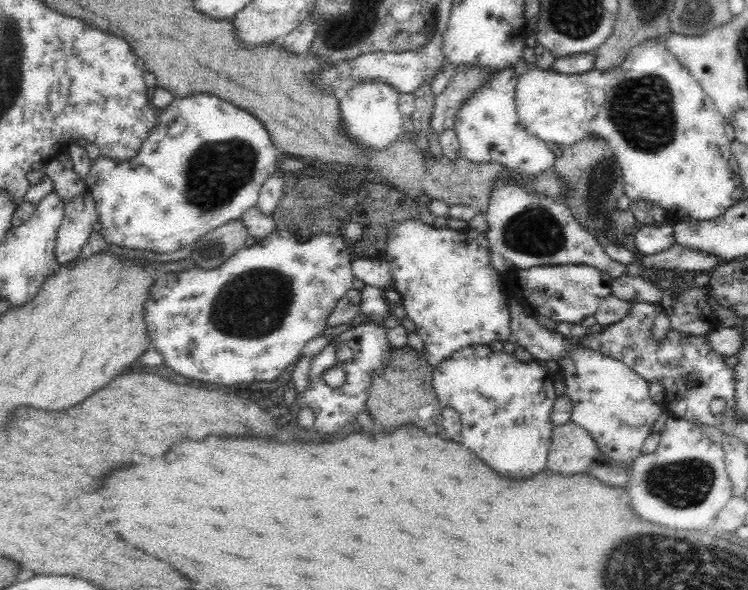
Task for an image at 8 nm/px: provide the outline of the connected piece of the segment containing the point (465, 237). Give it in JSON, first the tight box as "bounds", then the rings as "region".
{"bounds":[383,220,512,367],"region":[[[407,220],[390,229],[386,252],[383,255],[395,282],[395,291],[400,296],[407,318],[412,320],[417,333],[425,344],[425,357],[436,367],[452,354],[470,345],[486,345],[492,340],[506,342],[512,338],[511,312],[508,306],[504,275],[494,269],[490,254],[493,252],[487,236],[471,229],[452,230],[449,227],[432,227],[416,220]]]}

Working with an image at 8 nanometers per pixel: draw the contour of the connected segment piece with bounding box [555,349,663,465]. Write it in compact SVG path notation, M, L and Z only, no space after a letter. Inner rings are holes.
M574 349L555 367L564 368L566 394L574 405L571 422L588 431L595 445L615 465L635 459L651 434L652 424L663 412L661 404L650 397L648 381L623 362L592 349Z

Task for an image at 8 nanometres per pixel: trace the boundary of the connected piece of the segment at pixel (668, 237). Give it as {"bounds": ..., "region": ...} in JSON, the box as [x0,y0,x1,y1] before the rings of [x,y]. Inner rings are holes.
{"bounds":[636,220,676,255],"region":[[[672,220],[661,226],[640,225],[636,229],[636,248],[645,255],[653,255],[665,251],[676,243],[676,222]]]}

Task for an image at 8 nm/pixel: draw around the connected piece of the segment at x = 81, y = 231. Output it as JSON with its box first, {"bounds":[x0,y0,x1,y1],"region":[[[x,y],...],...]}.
{"bounds":[55,191,98,265],"region":[[[87,191],[65,203],[62,226],[55,240],[56,260],[66,265],[80,254],[98,220],[97,206]]]}

